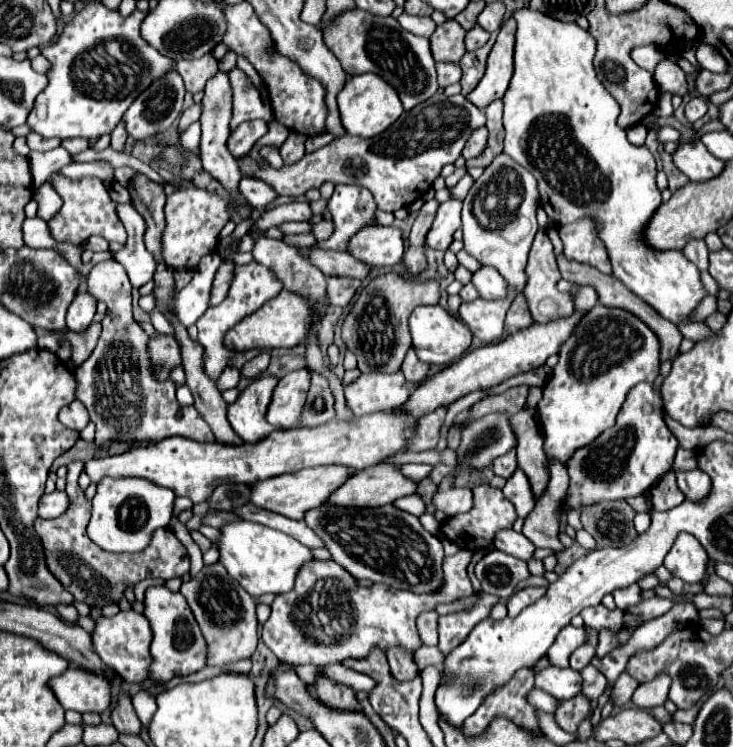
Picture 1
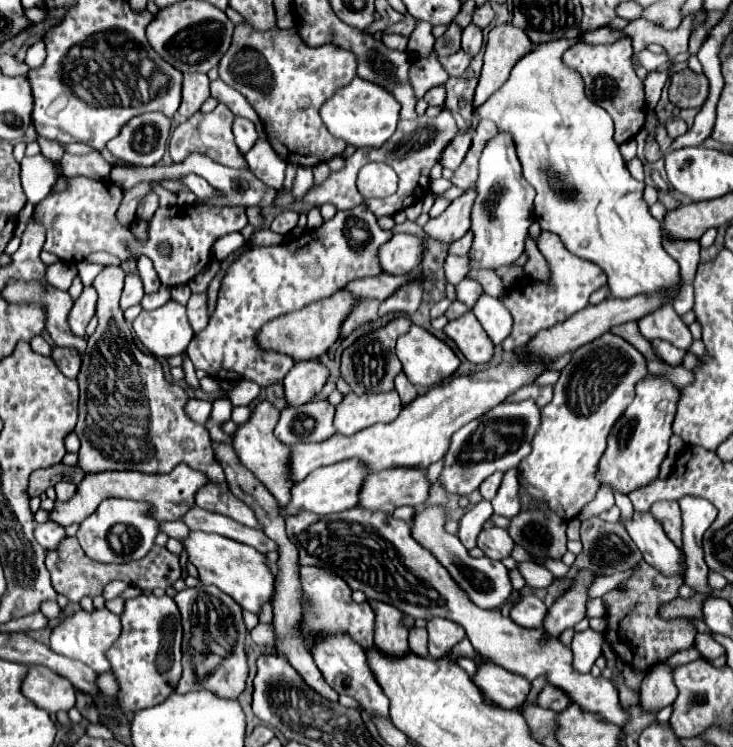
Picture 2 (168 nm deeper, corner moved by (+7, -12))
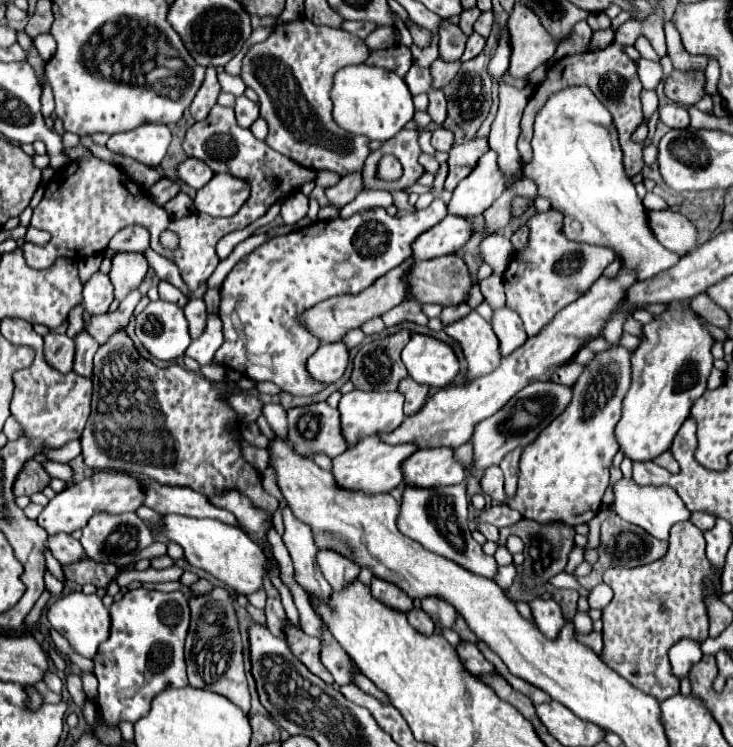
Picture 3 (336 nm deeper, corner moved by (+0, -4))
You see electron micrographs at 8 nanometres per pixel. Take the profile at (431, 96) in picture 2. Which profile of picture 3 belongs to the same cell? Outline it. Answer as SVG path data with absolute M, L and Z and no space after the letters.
M432 90L428 92L430 98L430 106L428 106L428 114L432 116L432 122L442 124L446 118L446 98L442 90Z

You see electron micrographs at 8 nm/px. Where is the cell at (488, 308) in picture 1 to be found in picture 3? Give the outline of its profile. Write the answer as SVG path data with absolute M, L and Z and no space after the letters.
M470 312L468 316L460 318L456 324L444 326L444 332L452 336L454 340L460 342L466 364L468 364L468 374L466 378L476 378L492 372L500 364L500 350L498 350L498 340L496 334L478 312Z

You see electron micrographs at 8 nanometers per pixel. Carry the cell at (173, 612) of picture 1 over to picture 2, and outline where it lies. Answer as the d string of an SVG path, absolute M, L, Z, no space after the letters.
M141 594L125 600L125 608L119 618L121 636L105 654L119 684L113 706L117 706L121 714L135 714L143 708L151 708L153 704L161 704L161 700L167 700L177 688L181 678L181 616L173 598Z

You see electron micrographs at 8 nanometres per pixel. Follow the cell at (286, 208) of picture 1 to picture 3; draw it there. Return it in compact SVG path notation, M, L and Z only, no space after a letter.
M294 192L292 196L286 198L286 202L282 204L282 220L288 226L294 226L298 220L302 220L308 212L308 196L304 196L302 192Z

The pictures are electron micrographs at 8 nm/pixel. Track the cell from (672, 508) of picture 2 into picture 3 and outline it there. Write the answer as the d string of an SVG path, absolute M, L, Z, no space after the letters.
M690 520L672 526L668 552L662 560L636 568L606 570L604 582L614 590L614 598L602 610L602 660L638 690L658 700L678 694L680 682L670 672L668 650L682 638L696 642L708 638L708 614L702 594L704 578L712 580L712 568L704 554L704 536Z

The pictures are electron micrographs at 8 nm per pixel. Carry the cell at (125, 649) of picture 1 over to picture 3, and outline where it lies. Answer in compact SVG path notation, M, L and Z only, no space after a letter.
M72 592L72 594L66 594L66 596L58 598L58 600L48 608L48 620L50 620L52 628L54 628L56 632L60 632L80 656L86 656L86 658L96 656L98 646L100 646L104 640L108 640L108 636L110 636L110 626L112 626L110 612L108 612L108 608L102 604L102 598L98 598L96 594L86 596L86 594L82 594L82 592Z

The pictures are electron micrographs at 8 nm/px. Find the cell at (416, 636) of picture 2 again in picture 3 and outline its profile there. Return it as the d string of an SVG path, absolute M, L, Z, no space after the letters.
M414 608L412 612L406 614L406 618L408 618L408 622L412 624L412 628L418 630L420 634L430 636L430 634L434 632L434 622L430 620L428 614L424 614L424 610L416 610L416 608Z

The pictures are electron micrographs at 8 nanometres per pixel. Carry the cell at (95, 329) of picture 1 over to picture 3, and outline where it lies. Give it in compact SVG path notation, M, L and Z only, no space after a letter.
M46 334L44 336L44 356L50 366L54 366L58 372L66 374L72 370L74 360L74 340L66 334Z

